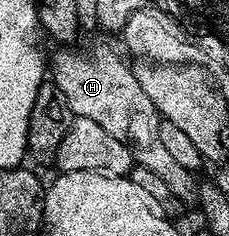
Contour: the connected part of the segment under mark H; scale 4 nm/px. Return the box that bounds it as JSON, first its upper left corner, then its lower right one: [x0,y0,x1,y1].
[50,46,198,202]

